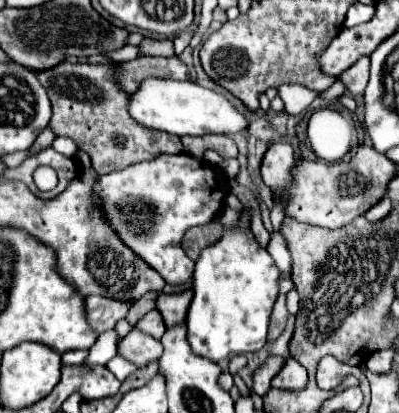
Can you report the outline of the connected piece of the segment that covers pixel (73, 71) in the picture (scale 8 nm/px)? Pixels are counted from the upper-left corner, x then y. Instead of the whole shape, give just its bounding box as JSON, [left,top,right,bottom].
[35,62,183,174]

